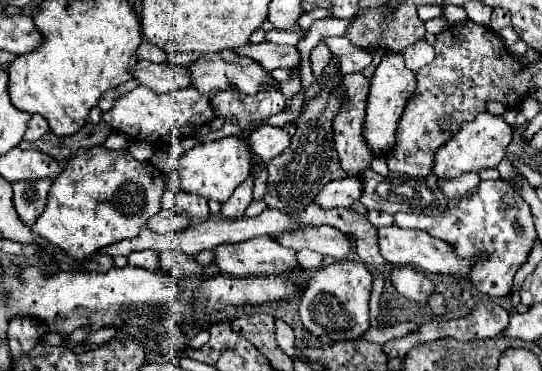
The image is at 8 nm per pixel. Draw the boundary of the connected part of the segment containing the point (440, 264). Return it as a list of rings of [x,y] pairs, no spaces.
[[[390,226],[390,228],[378,228],[378,244],[380,244],[380,252],[382,256],[396,266],[412,266],[416,270],[422,272],[430,272],[430,274],[452,274],[456,278],[470,278],[472,266],[476,266],[480,260],[490,258],[488,252],[478,252],[476,256],[470,258],[460,258],[456,254],[456,248],[452,248],[452,244],[446,244],[444,240],[436,240],[432,236],[428,236],[428,232],[422,230],[406,230],[406,228],[398,228],[398,226]]]

